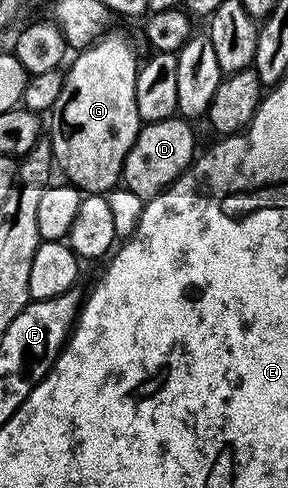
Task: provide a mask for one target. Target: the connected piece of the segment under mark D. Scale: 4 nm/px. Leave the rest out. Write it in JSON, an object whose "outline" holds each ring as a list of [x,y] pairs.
{"outline":[[[180,116],[141,125],[124,161],[123,188],[134,192],[135,196],[143,200],[156,198],[162,191],[167,190],[194,161],[197,150],[196,134],[192,131],[192,126],[191,121]]]}

